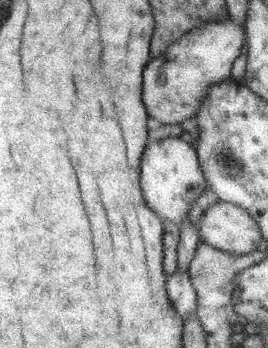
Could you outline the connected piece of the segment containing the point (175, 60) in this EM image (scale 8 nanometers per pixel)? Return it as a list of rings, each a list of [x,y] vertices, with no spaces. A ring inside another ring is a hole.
[[[231,17],[219,23],[205,23],[178,39],[165,55],[151,61],[143,73],[142,100],[148,117],[157,119],[163,126],[181,124],[185,119],[195,120],[197,112],[200,110],[200,103],[209,88],[231,78],[234,61],[241,55],[246,36],[244,26],[235,25]]]

